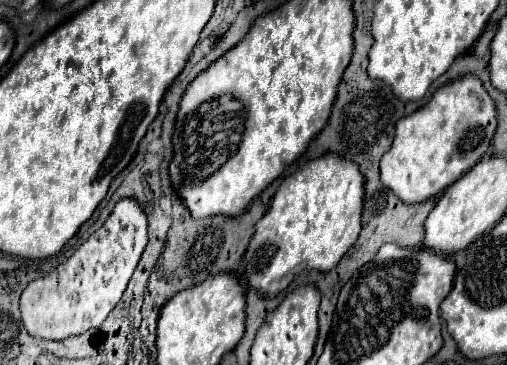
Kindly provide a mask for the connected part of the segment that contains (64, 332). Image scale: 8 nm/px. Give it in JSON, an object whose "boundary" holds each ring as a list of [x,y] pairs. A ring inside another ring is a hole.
{"boundary":[[[135,198],[115,204],[105,224],[89,236],[77,252],[39,280],[27,284],[21,294],[21,322],[29,336],[43,340],[65,340],[97,328],[121,300],[127,282],[147,246],[147,214]]]}

